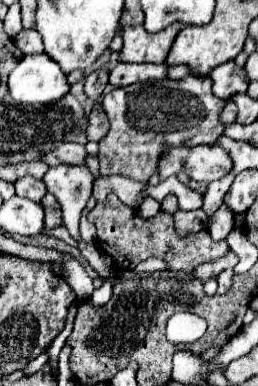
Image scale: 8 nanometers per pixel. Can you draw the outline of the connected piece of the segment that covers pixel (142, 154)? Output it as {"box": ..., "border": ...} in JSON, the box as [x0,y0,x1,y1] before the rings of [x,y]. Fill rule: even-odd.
{"box":[99,76,225,182],"border":[[[187,76],[183,80],[155,80],[113,88],[103,96],[101,106],[111,122],[107,136],[99,142],[101,176],[123,174],[147,182],[157,168],[157,158],[163,146],[213,146],[225,130],[219,120],[225,102],[213,96],[211,78]]]}

